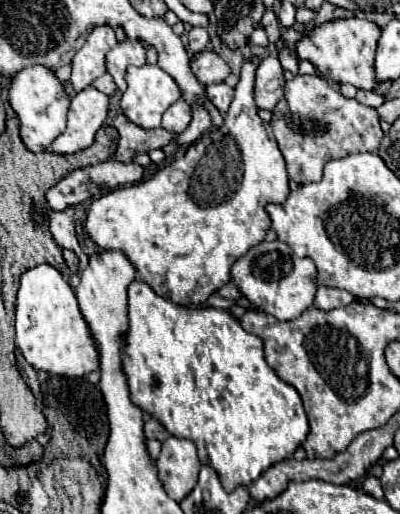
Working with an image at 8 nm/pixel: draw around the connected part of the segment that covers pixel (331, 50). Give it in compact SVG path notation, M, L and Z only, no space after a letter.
M339 18L313 26L311 30L305 30L295 46L295 52L297 58L311 62L321 72L321 76L331 82L337 84L349 82L355 88L373 90L377 86L373 76L373 60L375 60L375 48L379 36L381 36L381 28L371 20Z

